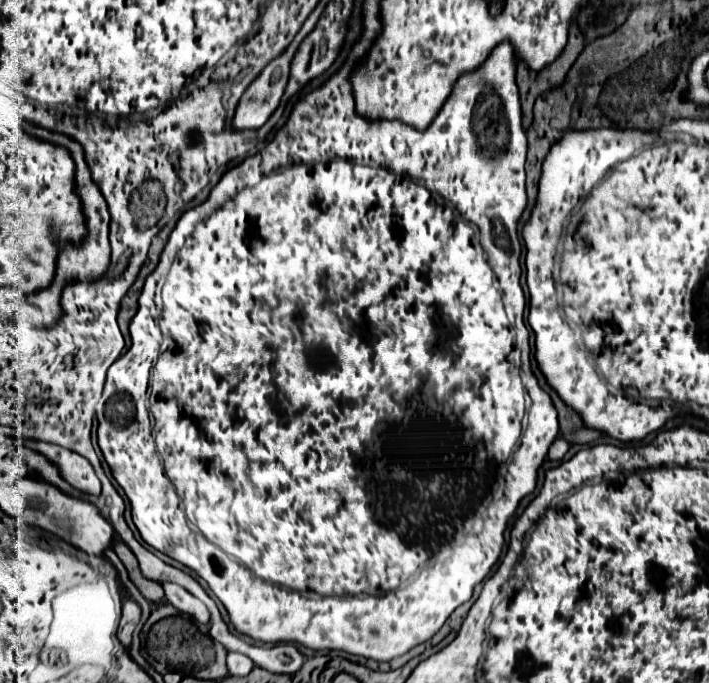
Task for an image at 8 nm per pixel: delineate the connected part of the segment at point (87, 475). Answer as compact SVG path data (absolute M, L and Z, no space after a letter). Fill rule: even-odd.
M25 440L23 442L27 448L43 454L57 470L59 476L69 482L73 488L85 492L85 494L93 494L99 496L101 494L101 482L93 472L93 466L79 454L55 446L55 444L47 444L47 442L35 442L35 440Z

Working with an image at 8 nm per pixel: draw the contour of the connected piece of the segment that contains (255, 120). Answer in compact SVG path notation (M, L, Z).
M289 44L289 48L271 60L271 64L267 64L253 84L249 84L249 88L243 92L233 120L237 130L257 130L275 112L289 80L289 66L295 50L297 48Z

